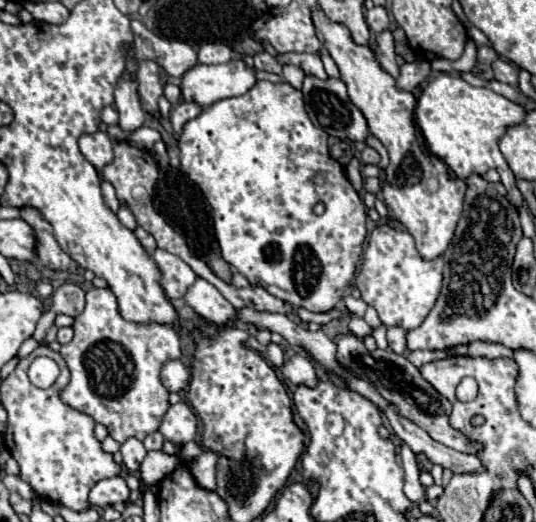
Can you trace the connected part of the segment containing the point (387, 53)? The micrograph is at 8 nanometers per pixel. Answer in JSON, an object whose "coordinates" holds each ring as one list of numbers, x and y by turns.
{"coordinates":[[383,30,377,34,377,44,373,46,375,58,377,62,383,66,383,70,387,70,387,74,391,74,393,78,399,76,399,66,395,62,395,42,393,42,393,34,391,30]]}

